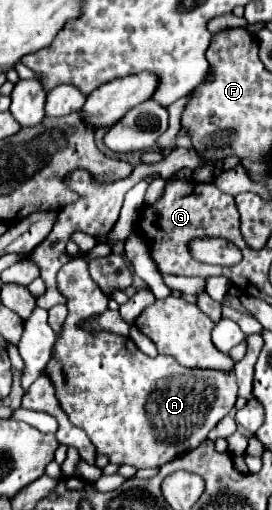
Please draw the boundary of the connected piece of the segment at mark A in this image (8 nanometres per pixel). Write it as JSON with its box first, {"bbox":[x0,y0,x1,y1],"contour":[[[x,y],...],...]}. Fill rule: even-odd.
{"bbox":[46,258,238,468],"contour":[[[72,258],[60,268],[58,290],[66,298],[68,316],[52,346],[52,358],[46,366],[46,374],[56,388],[56,398],[68,420],[88,434],[90,442],[96,446],[96,454],[106,454],[110,464],[160,468],[186,450],[196,448],[208,436],[208,432],[232,410],[238,392],[234,372],[218,374],[216,370],[188,370],[164,354],[158,354],[156,358],[146,356],[126,336],[104,330],[86,330],[82,326],[82,322],[102,314],[108,308],[108,296],[94,284],[88,274],[88,264],[82,258]]]}

